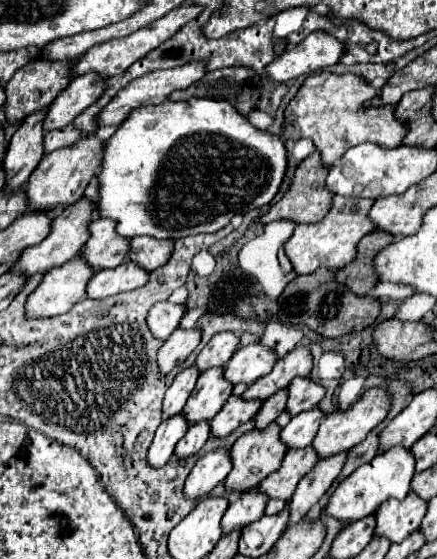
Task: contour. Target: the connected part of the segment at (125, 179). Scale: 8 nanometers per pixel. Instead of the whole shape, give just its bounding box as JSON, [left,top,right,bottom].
[98,98,286,240]

